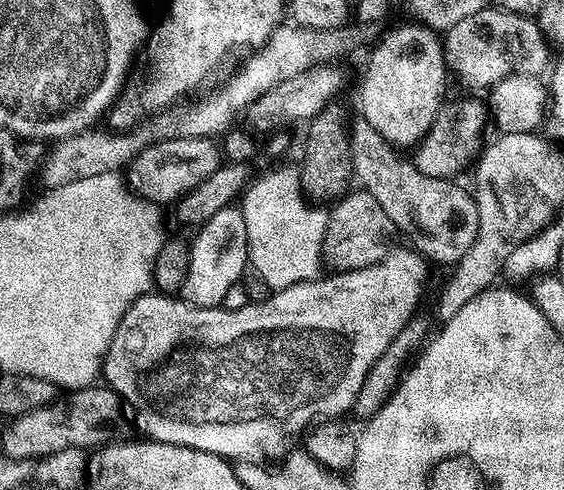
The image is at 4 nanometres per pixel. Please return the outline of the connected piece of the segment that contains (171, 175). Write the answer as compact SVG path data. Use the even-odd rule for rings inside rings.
M214 138L198 139L161 139L150 143L134 161L126 168L125 178L136 195L151 203L160 205L174 204L188 195L209 173L221 166L221 147Z

